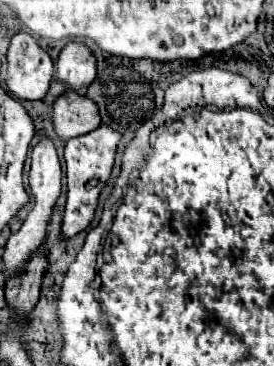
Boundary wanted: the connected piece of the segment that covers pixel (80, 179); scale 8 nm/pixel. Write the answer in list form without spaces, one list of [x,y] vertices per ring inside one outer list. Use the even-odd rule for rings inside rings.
[[[97,127],[97,131],[91,131],[89,135],[71,139],[65,145],[65,163],[67,163],[67,205],[65,215],[61,223],[61,239],[69,239],[77,233],[81,233],[93,219],[93,213],[97,209],[99,191],[103,189],[103,183],[107,183],[109,173],[113,169],[115,149],[119,143],[119,135],[115,135],[109,127]]]

